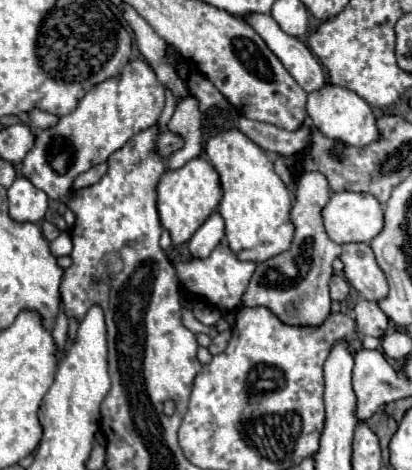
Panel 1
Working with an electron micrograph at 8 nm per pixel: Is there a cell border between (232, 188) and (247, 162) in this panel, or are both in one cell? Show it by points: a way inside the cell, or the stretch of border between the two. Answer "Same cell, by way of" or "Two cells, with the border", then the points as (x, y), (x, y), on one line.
Same cell, by way of (243, 181)

